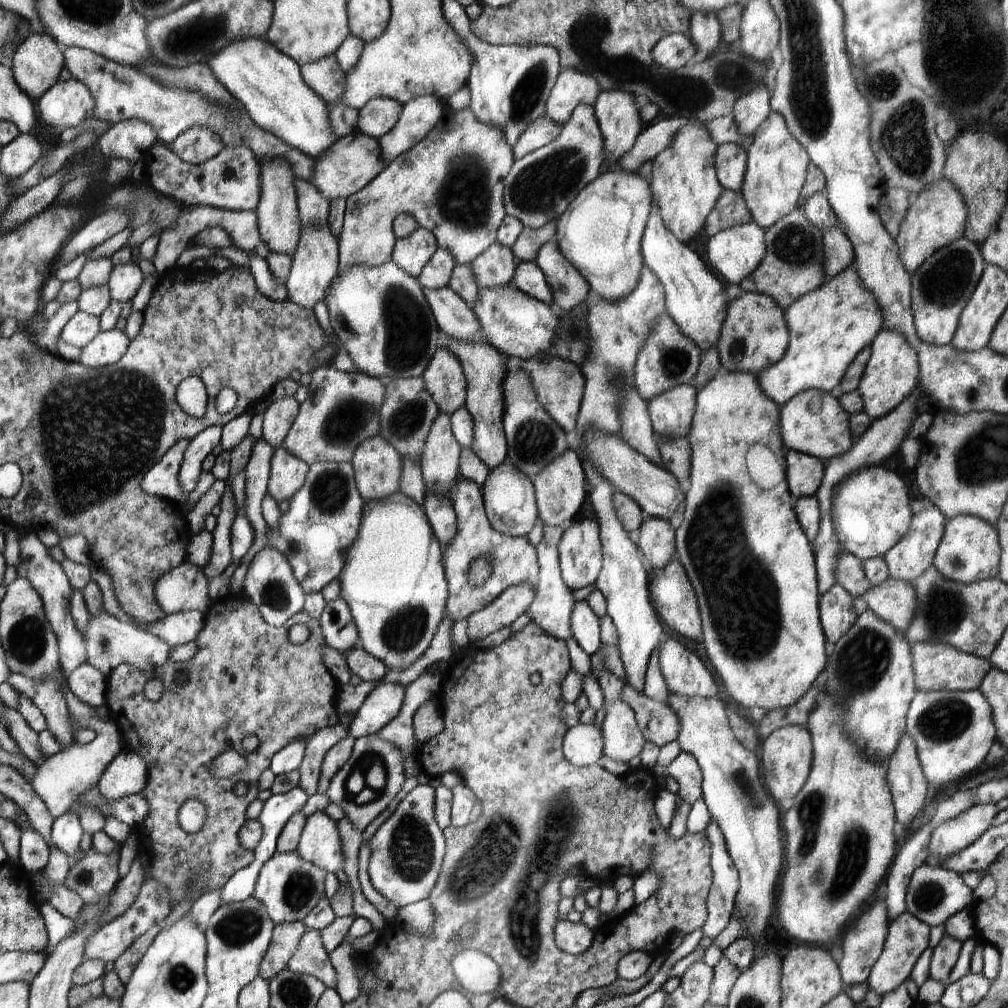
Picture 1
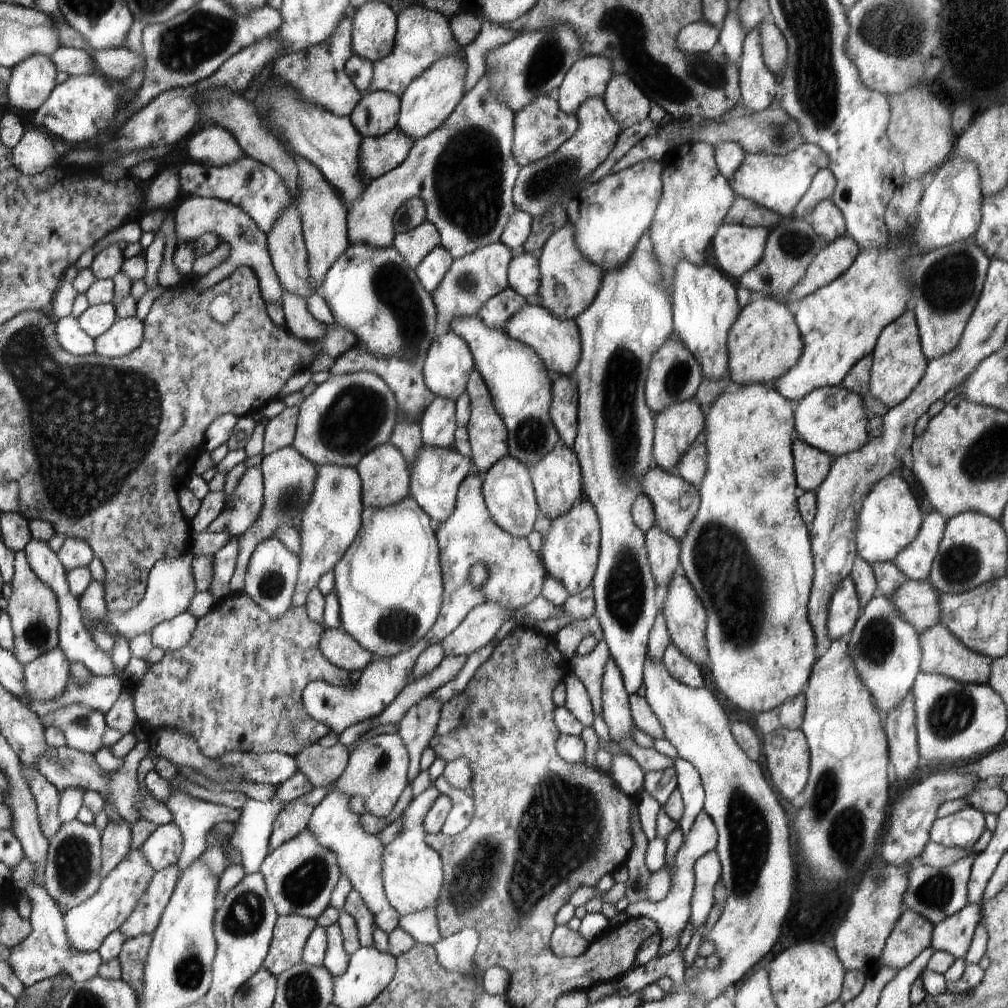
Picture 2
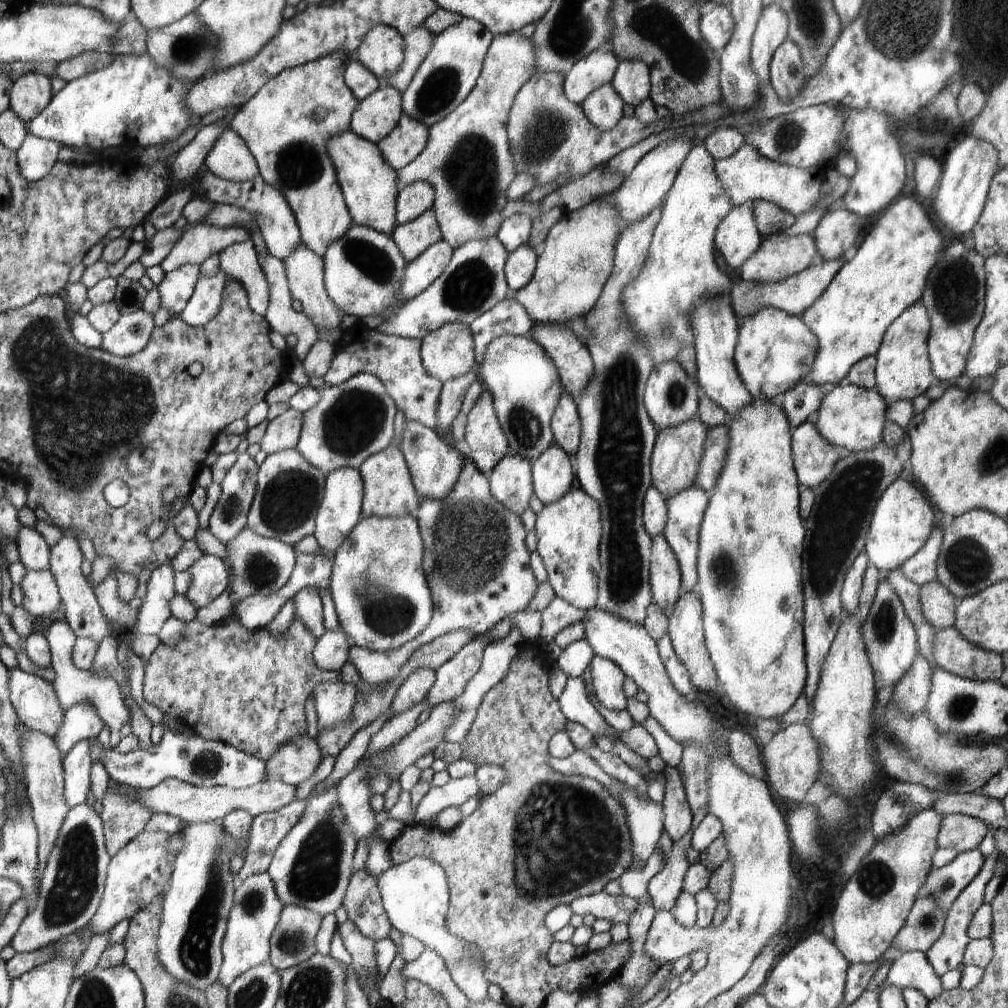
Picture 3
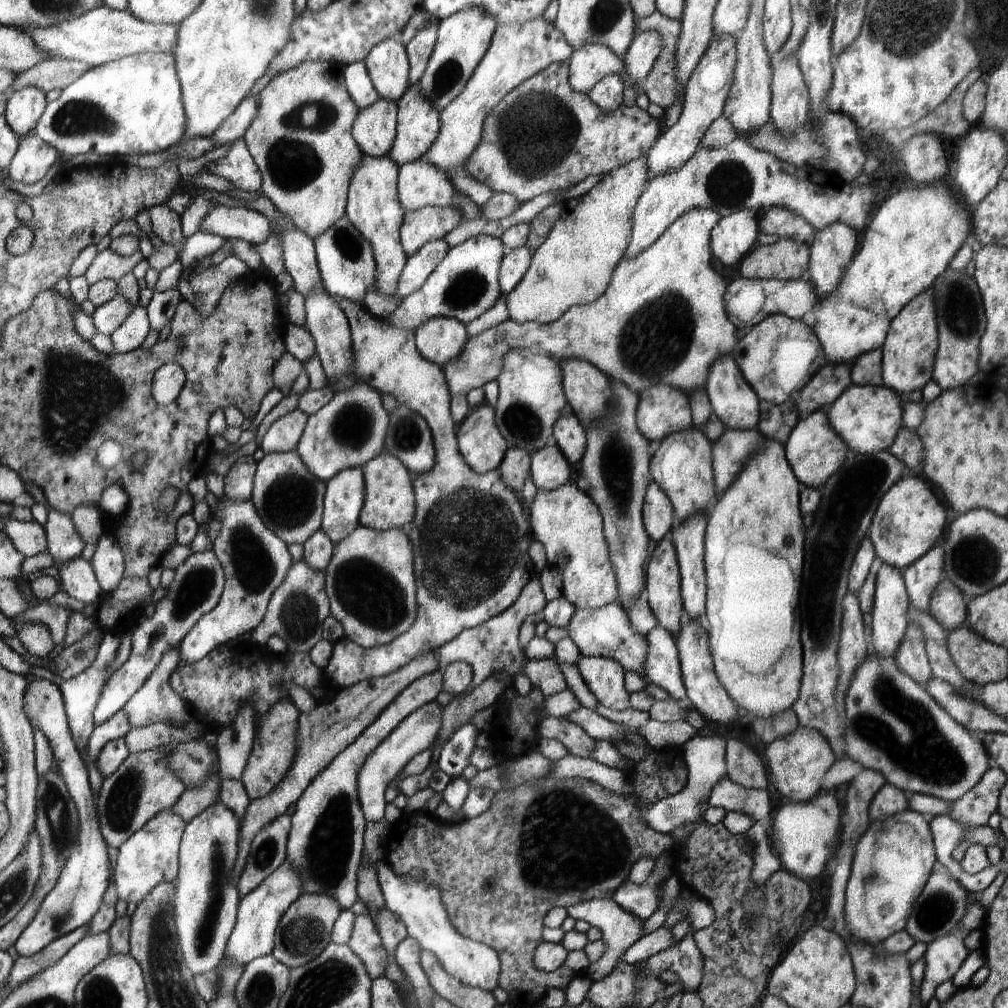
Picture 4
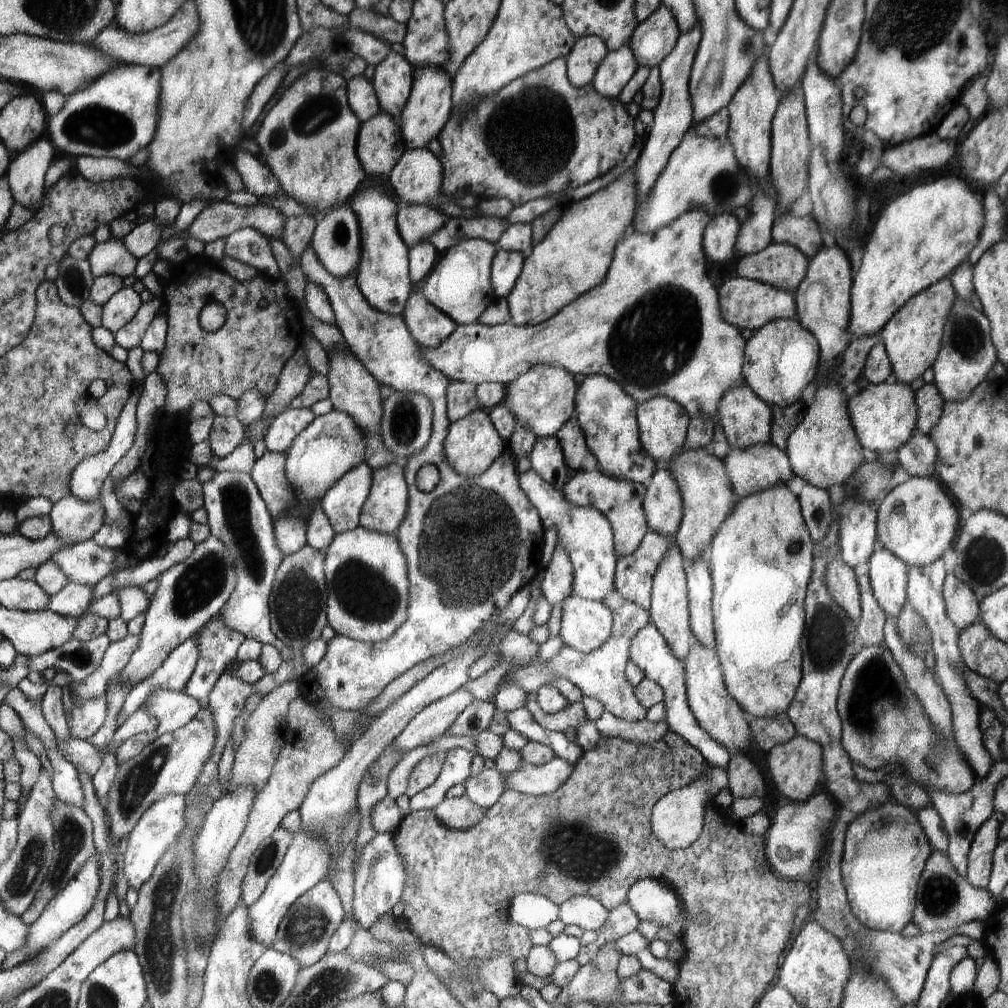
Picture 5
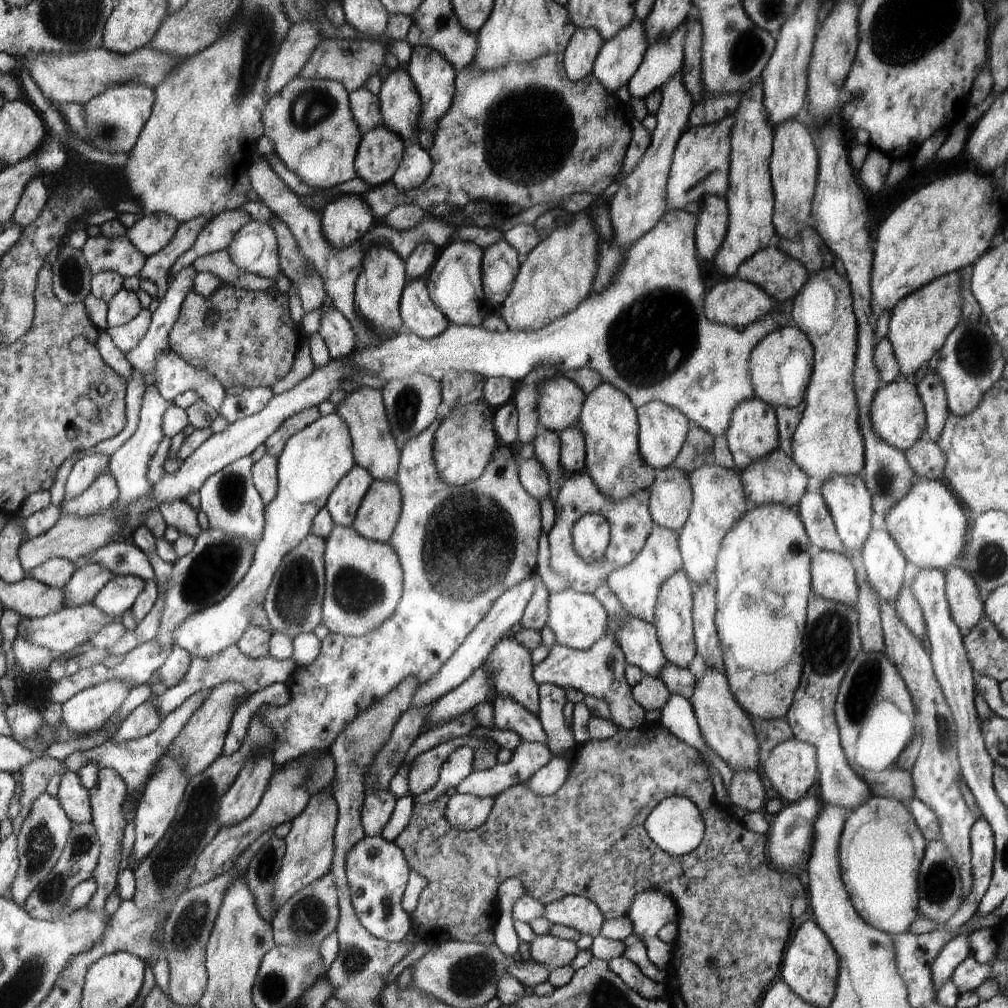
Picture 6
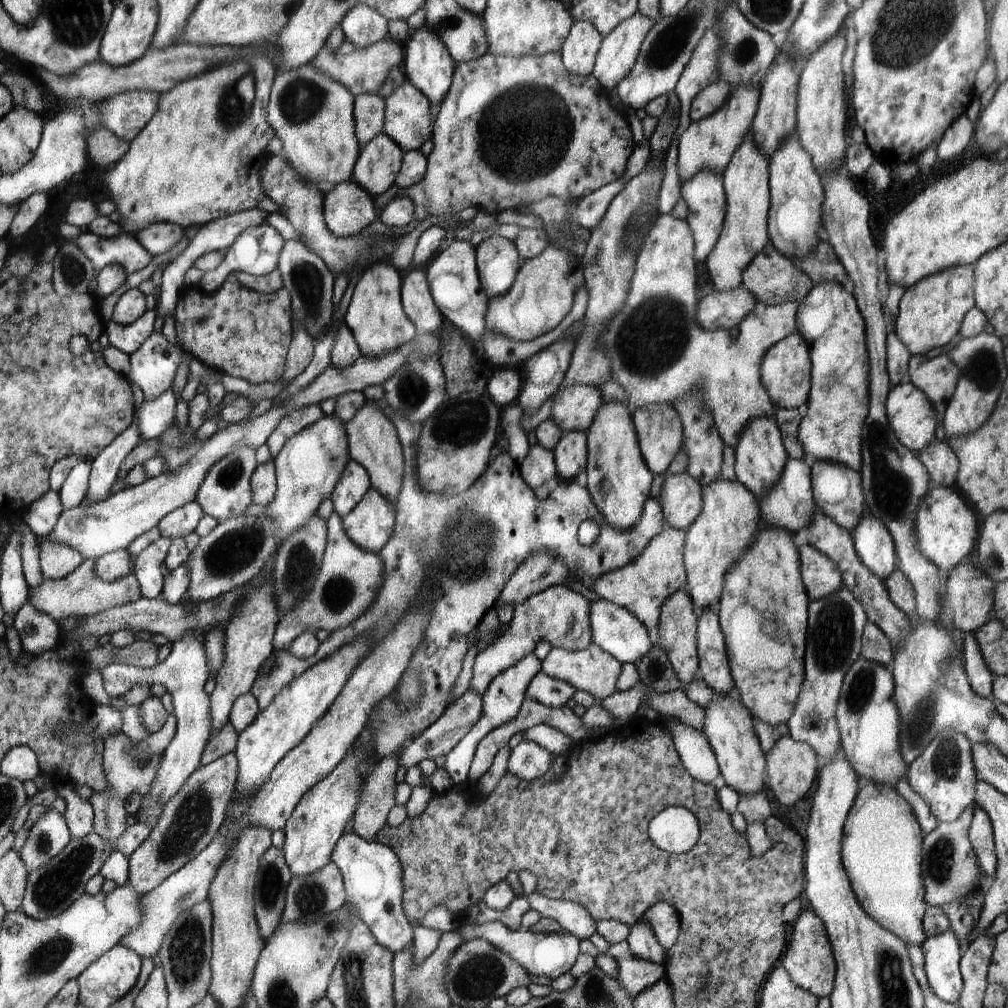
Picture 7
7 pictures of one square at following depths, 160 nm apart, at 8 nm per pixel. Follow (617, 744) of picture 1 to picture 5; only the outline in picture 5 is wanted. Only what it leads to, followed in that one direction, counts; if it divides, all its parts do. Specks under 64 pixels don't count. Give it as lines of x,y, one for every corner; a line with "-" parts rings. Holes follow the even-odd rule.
612,589
601,601
612,611
611,615
613,623
609,640
602,644
600,649
584,654
574,650
572,647
564,645
562,650
556,654
554,658
547,660
545,663
532,663
527,667
515,668
510,674
506,674
497,686
497,694
500,695
495,698
500,698
502,688
510,684
520,687
526,694
528,694
530,692
538,692
538,690
544,688
551,679
562,677
563,679
572,682
574,686
577,686
586,698
598,699
606,712
609,712
618,718
629,721
641,721
648,718
648,708
642,706
642,702
637,698
636,688
632,685
627,676
624,676
624,666
628,666
628,660
631,659
628,658
628,656
630,656
630,654
628,654
628,648
632,645
633,638
636,637
636,634
638,634
640,629
644,628
651,622
649,611
642,610
637,603
622,598
616,589

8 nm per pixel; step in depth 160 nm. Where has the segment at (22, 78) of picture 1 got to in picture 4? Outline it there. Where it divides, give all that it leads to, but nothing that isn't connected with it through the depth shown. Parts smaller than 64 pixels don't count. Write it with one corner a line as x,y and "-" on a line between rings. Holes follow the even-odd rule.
26,86
10,94
6,106
6,122
19,138
36,129
36,122
44,116
46,96
36,86

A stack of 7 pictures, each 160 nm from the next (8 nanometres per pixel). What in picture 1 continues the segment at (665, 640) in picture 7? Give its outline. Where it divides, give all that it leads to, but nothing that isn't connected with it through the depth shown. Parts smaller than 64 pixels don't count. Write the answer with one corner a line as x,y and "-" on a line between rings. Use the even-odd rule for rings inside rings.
644,516
637,533
639,545
654,572
660,572
677,552
676,529
666,519

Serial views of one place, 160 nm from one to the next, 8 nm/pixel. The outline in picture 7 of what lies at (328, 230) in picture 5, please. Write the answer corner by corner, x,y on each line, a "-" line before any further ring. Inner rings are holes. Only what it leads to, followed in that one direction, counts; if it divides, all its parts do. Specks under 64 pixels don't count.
353,179
326,187
324,195
325,219
338,238
358,236
376,218
374,199

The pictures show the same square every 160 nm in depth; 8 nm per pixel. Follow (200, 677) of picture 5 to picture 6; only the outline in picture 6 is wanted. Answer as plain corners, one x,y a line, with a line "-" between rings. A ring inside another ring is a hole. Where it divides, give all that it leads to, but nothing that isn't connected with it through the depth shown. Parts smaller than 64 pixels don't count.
338,413
320,416
312,425
293,434
286,441
277,458
277,493
264,507
264,532
256,544
256,556
253,558
252,568
228,596
193,612
173,634
174,644
187,650
192,658
205,658
206,660
214,658
231,644
236,645
244,631
249,628
253,613
264,606
265,598
268,596
281,562
292,549
295,549
309,536
312,532
314,518
328,504
329,497
332,496
333,490
337,488
342,478
348,476
355,466
356,459
353,457
353,439
349,425

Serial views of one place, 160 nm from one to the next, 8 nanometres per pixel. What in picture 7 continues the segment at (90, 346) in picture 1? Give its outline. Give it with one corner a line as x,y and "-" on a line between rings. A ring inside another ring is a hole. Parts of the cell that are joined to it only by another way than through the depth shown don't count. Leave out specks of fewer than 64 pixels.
147,310
137,321
129,325
119,325
112,319
105,323
104,333
109,344
129,356
154,332
157,312

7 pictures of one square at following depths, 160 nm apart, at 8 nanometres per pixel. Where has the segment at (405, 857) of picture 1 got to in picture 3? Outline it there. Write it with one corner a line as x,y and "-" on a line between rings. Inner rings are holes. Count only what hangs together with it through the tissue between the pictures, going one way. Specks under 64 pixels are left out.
476,775
459,779
450,779
441,787
430,787
415,811
417,821
436,818
445,808
460,806
466,800
479,793
479,782
-
412,857
392,865
377,876
377,887
386,916
394,929
402,935
414,937
425,948
435,950
445,962
454,984
469,1001
482,1002
489,996
485,956
476,944
465,941
447,930
449,912
449,883
445,870
433,859

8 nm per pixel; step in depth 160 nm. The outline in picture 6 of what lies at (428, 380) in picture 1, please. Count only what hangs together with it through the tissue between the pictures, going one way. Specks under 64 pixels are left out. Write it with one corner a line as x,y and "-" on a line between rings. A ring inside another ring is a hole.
425,278
414,279
405,286
400,309
404,331
431,339
440,336
449,328
445,313
433,302

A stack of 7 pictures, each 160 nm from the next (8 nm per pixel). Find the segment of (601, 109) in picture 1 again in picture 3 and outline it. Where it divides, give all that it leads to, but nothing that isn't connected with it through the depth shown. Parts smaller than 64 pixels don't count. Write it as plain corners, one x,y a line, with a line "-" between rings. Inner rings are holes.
622,59
617,66
617,72
610,84
623,98
625,104
636,107
644,98
648,98
650,78
648,65
638,59

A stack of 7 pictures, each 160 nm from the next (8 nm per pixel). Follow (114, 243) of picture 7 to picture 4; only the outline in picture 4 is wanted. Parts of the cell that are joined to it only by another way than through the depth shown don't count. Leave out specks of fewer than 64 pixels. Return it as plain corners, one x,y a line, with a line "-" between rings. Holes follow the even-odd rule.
107,249
97,254
83,278
89,286
104,279
117,284
126,274
132,273
134,266
139,263
144,263
140,250
136,250
132,256
122,257

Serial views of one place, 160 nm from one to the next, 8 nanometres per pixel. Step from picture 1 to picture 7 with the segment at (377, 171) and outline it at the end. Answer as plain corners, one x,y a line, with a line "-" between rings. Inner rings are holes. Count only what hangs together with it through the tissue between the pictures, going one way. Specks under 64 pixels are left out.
426,22
420,28
414,31
410,30
410,32
412,32
410,39
403,44
405,52
403,69
406,79
413,83
418,90
421,90
422,94
429,98
431,104
442,102
452,86
457,63
445,42
426,26

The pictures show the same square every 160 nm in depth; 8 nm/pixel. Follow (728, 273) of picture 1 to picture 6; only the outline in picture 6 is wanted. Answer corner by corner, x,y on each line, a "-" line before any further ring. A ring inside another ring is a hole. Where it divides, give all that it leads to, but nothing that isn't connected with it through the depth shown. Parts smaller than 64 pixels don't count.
710,195
701,201
701,211
697,215
697,253
704,262
713,262
724,242
728,230
729,210
725,198

